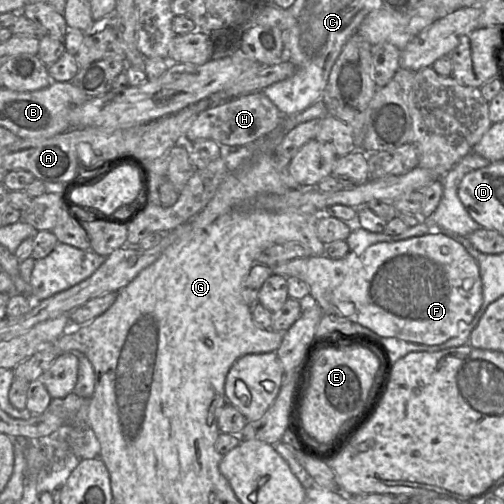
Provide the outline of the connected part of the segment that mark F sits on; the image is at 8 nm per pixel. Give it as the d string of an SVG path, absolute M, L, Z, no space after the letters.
M442 233L425 234L407 238L402 241L379 242L369 246L362 252L350 251L341 259L331 259L326 255L309 256L279 263L271 268L273 274L281 275L287 278L293 276L306 282L310 288L310 295L317 301L317 304L321 307L324 314L334 314L352 322L356 322L372 330L381 337L395 337L416 344L439 345L456 337L473 321L476 313L480 310L483 303L483 287L478 263L460 242Z

